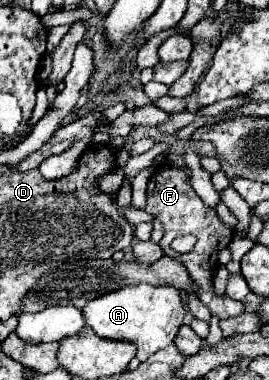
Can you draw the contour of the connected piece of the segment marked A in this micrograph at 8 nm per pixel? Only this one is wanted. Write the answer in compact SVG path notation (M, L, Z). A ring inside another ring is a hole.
M135 284L125 286L119 292L109 292L107 296L99 296L99 300L91 300L83 308L87 316L87 326L95 330L97 336L105 336L111 340L127 340L135 344L137 358L145 362L157 350L169 346L179 332L185 306L181 300L181 292L173 286L149 286L149 284Z

